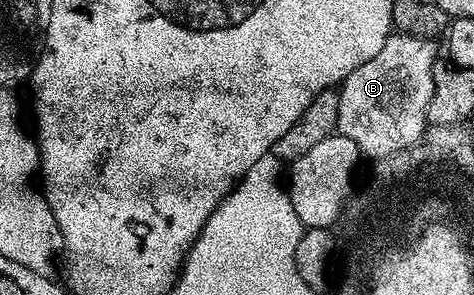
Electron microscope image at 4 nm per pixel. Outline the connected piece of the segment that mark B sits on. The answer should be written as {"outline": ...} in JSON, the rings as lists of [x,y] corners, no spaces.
{"outline":[[[402,34],[388,36],[385,46],[377,50],[377,57],[365,66],[357,66],[353,74],[344,78],[339,93],[339,126],[338,135],[352,140],[364,157],[370,153],[392,152],[396,148],[404,151],[411,150],[411,141],[422,136],[429,127],[427,107],[433,98],[435,89],[435,61],[436,41],[425,38],[413,38]]]}

